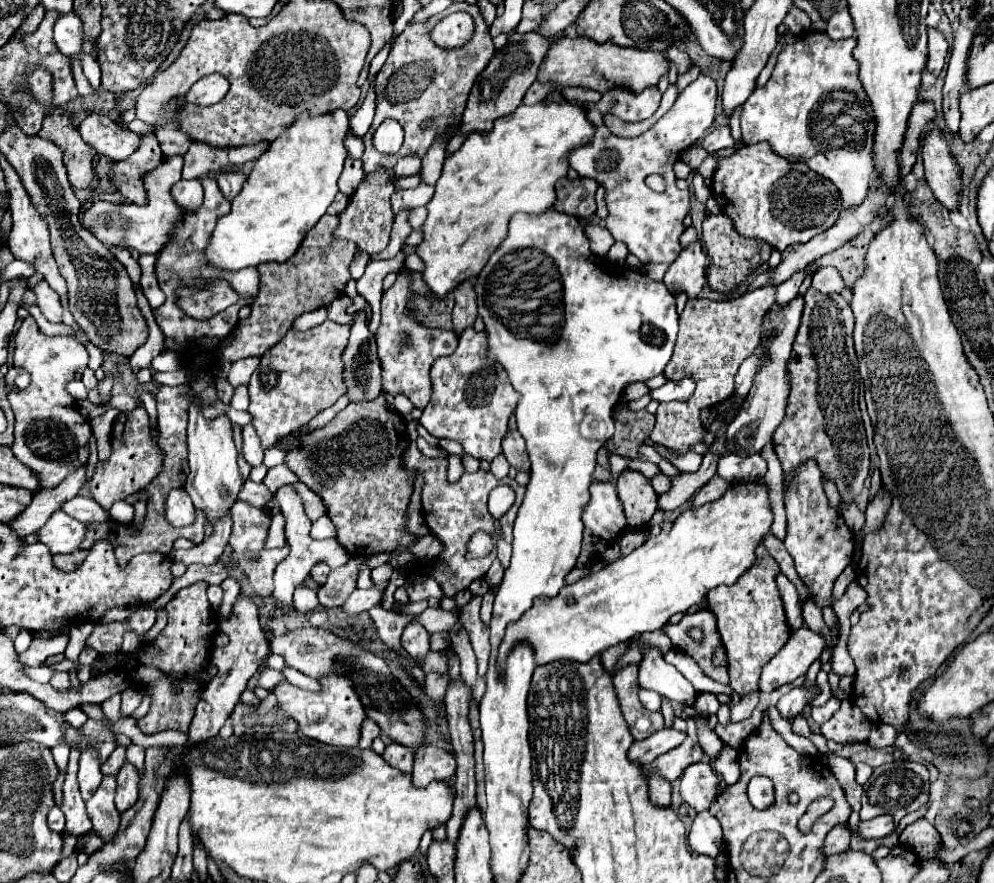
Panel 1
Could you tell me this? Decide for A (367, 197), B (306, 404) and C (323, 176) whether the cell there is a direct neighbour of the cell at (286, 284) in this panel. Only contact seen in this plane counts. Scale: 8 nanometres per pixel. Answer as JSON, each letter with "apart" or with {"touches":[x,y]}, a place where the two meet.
{"A":{"touches":[342,237]},"B":{"touches":[276,343]},"C":{"touches":[296,249]}}

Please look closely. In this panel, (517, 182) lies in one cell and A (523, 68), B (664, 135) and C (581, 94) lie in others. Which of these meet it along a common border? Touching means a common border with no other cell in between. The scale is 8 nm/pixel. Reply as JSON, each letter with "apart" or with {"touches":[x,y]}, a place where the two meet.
{"A":{"touches":[485,131]},"B":{"touches":[592,137]},"C":{"touches":[573,102]}}

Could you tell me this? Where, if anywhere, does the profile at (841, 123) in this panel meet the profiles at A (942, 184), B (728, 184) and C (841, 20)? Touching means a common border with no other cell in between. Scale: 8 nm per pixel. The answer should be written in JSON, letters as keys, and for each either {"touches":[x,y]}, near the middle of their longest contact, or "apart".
{"A":"apart","B":{"touches":[805,163]},"C":{"touches":[838,39]}}

